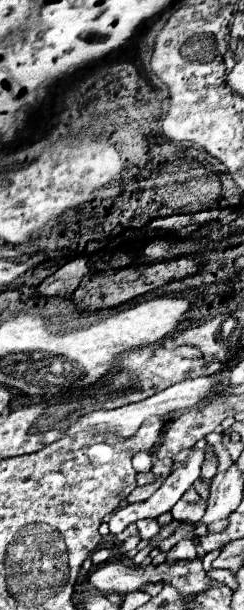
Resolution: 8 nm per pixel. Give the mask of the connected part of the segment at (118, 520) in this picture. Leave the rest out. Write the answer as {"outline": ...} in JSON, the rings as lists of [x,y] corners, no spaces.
{"outline":[[[193,448],[189,458],[185,460],[185,466],[181,466],[179,470],[173,470],[169,474],[169,478],[163,482],[163,486],[145,502],[137,502],[129,504],[127,508],[119,510],[113,518],[111,518],[111,534],[119,534],[123,532],[129,524],[143,520],[143,518],[159,518],[165,512],[171,512],[171,508],[181,500],[181,496],[185,494],[187,488],[191,488],[191,484],[199,478],[201,474],[201,462],[203,462],[205,454],[199,448]]]}

